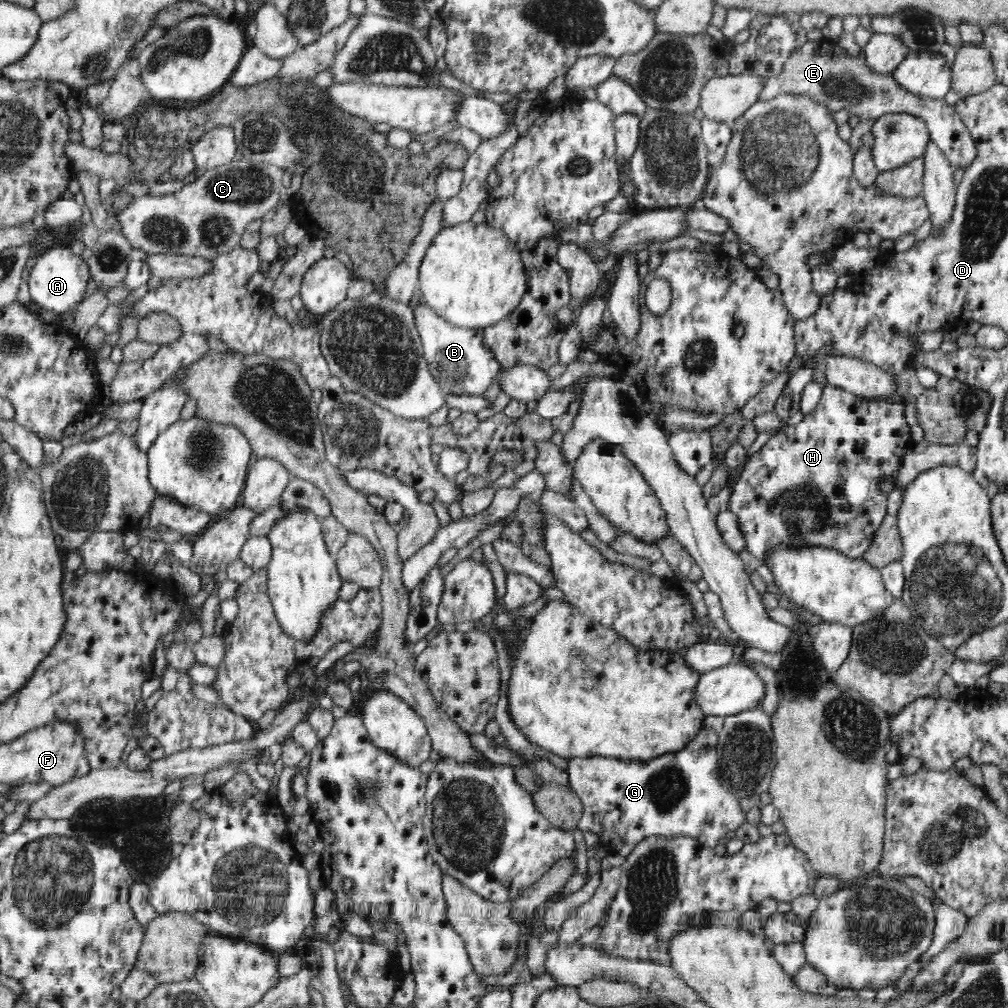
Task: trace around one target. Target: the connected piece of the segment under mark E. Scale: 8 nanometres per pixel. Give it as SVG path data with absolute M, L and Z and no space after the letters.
M808 41L800 50L792 52L784 70L766 80L760 99L770 99L784 93L813 96L824 101L830 109L846 109L849 115L862 117L862 122L874 120L888 113L910 113L926 121L931 140L942 151L953 168L968 168L978 156L978 147L972 133L958 113L956 105L950 106L944 97L938 99L906 92L894 82L891 73L878 74L870 70L863 59L863 49L853 58L837 43Z

